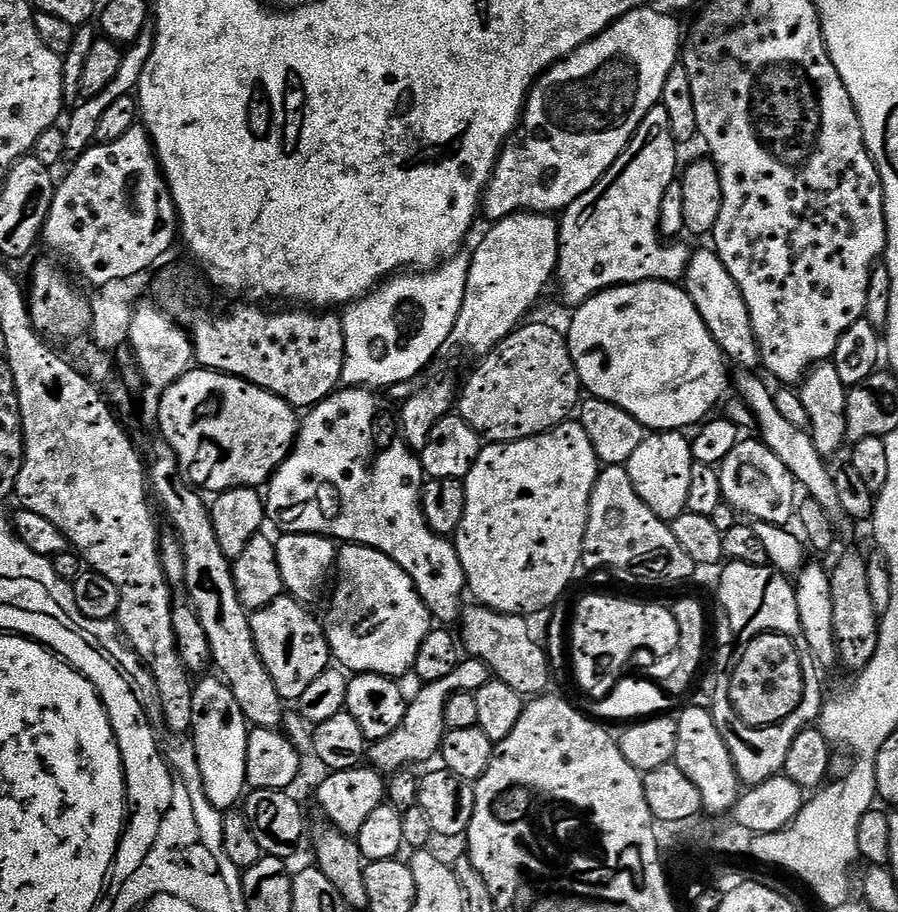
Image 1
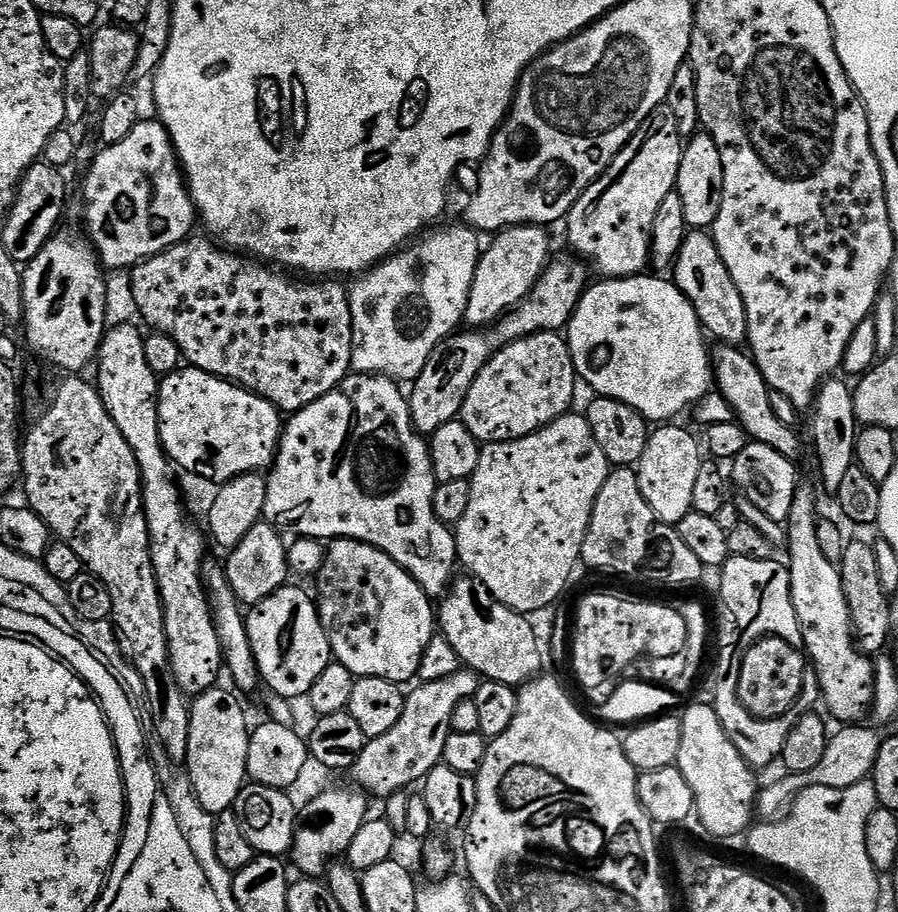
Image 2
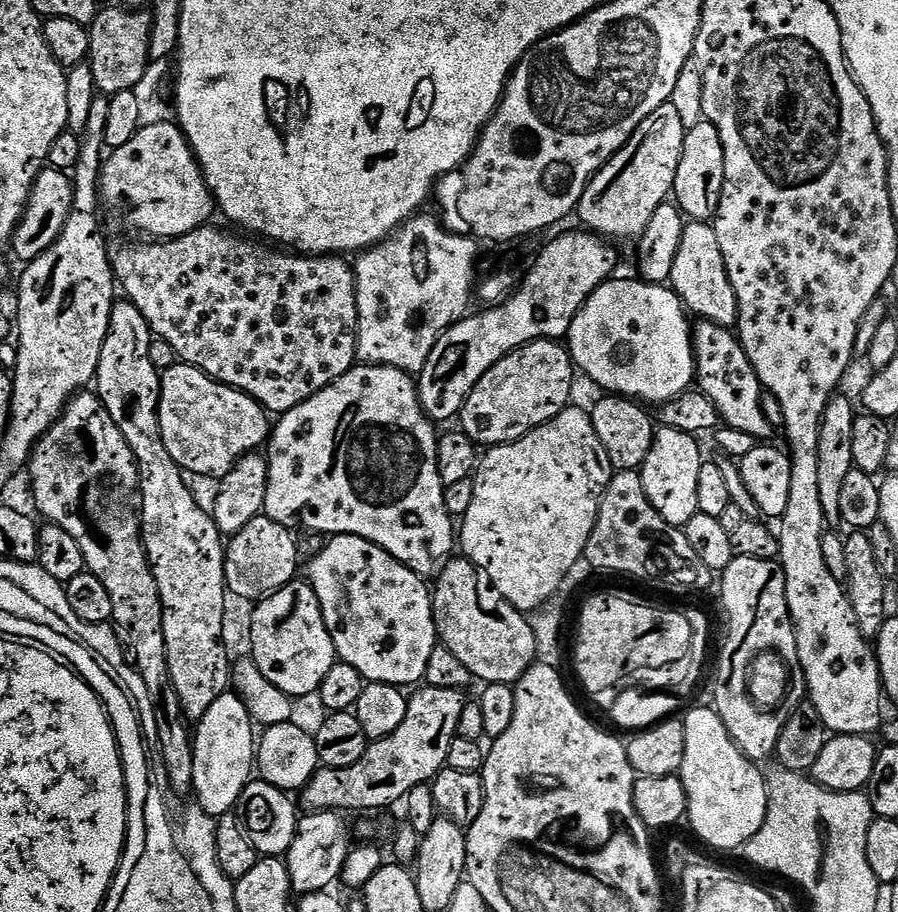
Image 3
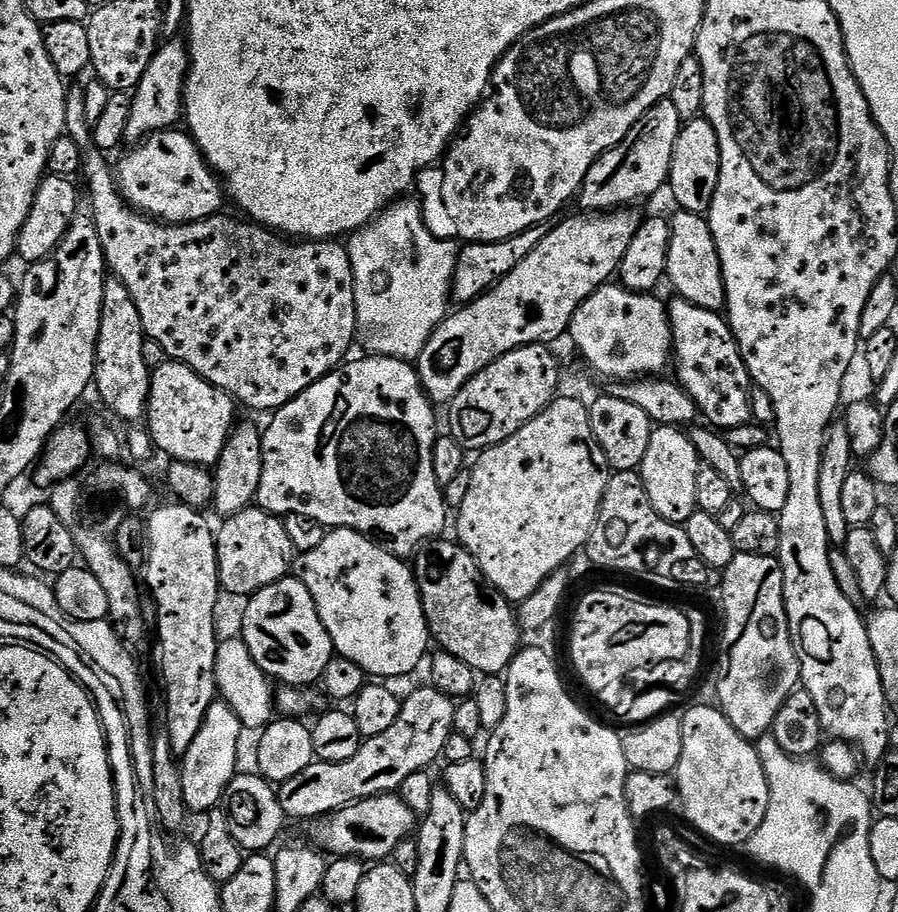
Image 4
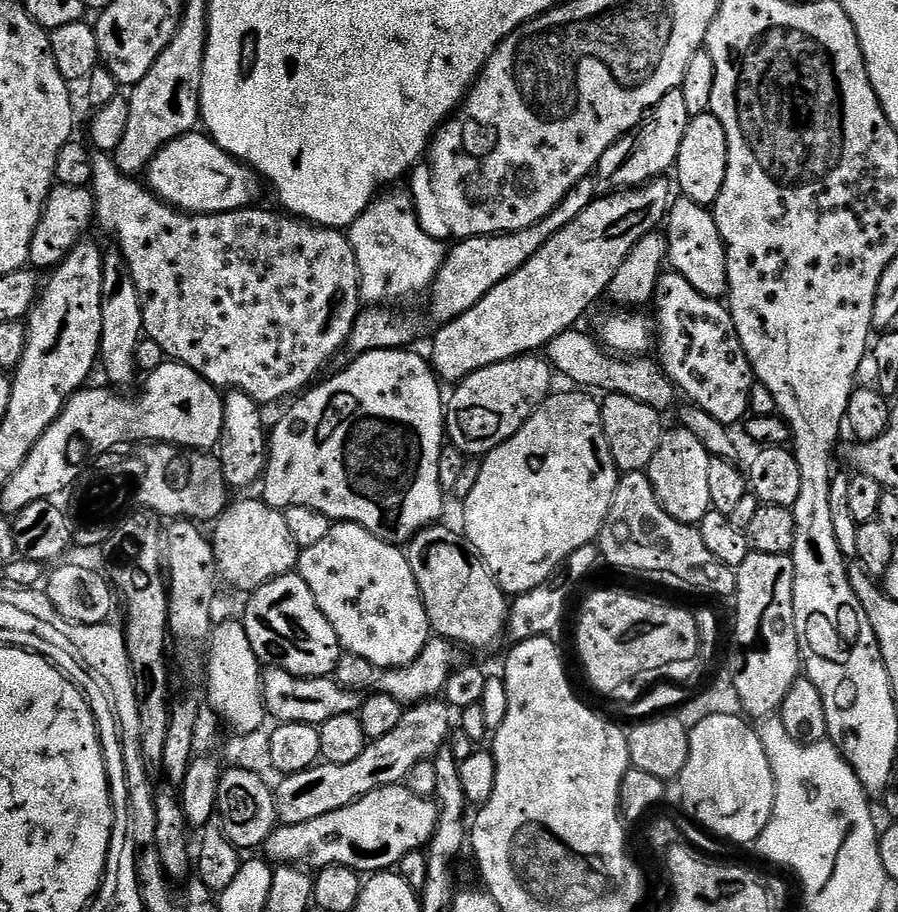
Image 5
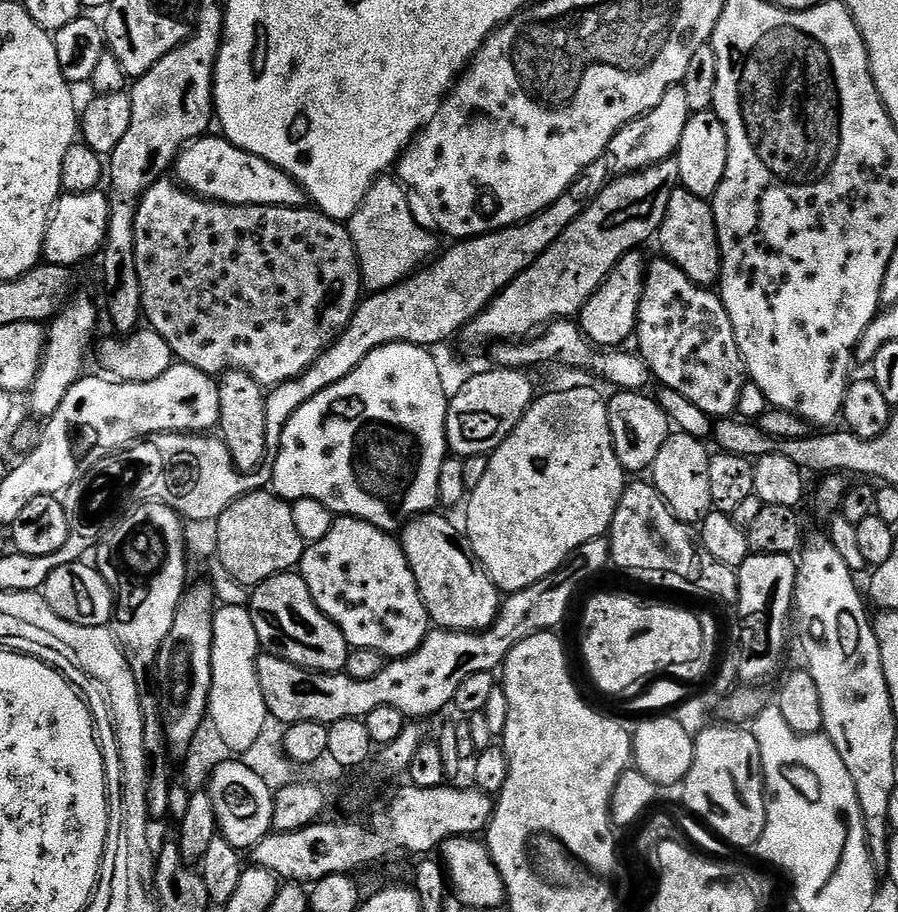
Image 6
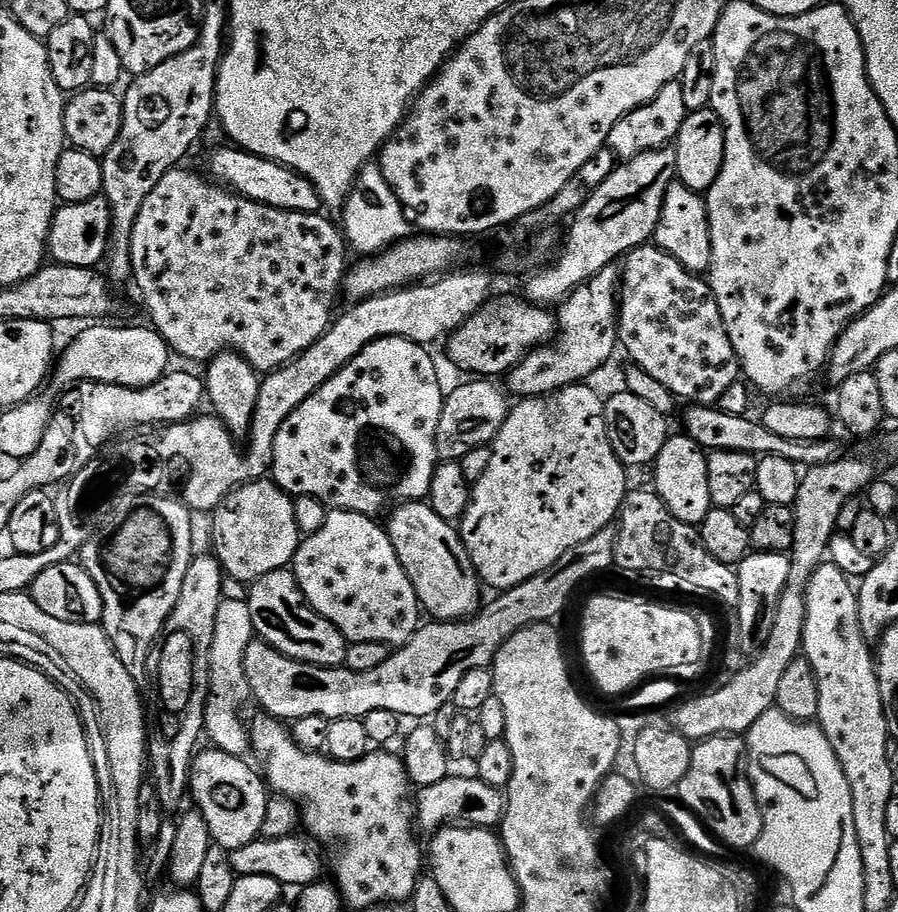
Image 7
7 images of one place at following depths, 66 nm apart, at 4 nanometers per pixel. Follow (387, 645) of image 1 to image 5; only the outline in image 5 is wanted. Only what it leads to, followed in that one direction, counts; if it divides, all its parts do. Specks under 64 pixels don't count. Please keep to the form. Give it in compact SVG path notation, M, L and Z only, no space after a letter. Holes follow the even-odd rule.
M336 522L333 523L331 527L332 529L330 529L325 536L318 537L309 548L305 547L303 551L301 551L298 561L298 575L304 579L306 586L310 586L310 594L314 594L314 602L318 602L318 606L322 610L322 614L326 614L330 626L334 626L334 634L338 634L341 649L343 649L345 653L366 659L376 670L405 668L407 664L413 664L418 658L418 654L422 654L422 650L428 644L430 629L428 626L428 615L424 609L424 600L420 597L418 582L414 578L414 570L410 570L410 562L408 561L407 555L405 555L397 545L388 544L382 538L370 534L370 530L366 530L357 524Z

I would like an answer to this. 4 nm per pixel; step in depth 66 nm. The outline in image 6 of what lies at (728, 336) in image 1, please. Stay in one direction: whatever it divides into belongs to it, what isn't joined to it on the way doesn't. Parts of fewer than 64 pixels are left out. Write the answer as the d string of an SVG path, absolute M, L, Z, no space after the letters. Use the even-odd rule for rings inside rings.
M679 186L673 188L666 206L664 220L660 224L658 241L665 257L678 265L694 283L712 286L720 278L720 239L711 203L705 197L695 196Z

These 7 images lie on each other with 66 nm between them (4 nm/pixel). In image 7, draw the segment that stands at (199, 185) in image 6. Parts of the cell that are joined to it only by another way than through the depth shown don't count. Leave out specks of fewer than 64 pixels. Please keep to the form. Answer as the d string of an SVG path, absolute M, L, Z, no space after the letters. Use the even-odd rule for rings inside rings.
M235 146L220 148L212 156L212 172L221 185L227 186L240 196L250 198L254 202L262 202L271 208L281 208L291 212L320 212L322 201L318 190L312 181L279 164L276 160L268 160L265 156L256 156L252 152L245 152Z

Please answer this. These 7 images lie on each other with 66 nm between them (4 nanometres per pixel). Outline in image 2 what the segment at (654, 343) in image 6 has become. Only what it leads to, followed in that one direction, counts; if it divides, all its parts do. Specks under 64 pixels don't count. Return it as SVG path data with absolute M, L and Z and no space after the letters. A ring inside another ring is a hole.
M720 346L711 353L710 359L714 369L715 387L730 402L736 419L755 443L770 446L778 450L788 460L795 461L800 452L800 440L785 418L774 415L774 406L770 406L770 389L758 370L755 360L747 351L736 346Z

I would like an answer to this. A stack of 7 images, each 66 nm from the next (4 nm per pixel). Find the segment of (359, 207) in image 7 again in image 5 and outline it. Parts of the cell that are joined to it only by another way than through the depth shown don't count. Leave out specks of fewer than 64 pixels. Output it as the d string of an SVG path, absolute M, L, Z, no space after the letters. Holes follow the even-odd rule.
M406 193L384 195L377 195L346 232L350 246L354 246L354 258L358 258L360 298L368 306L396 306L399 300L423 292L425 295L436 281L446 255L446 244L435 240L420 225L416 204Z

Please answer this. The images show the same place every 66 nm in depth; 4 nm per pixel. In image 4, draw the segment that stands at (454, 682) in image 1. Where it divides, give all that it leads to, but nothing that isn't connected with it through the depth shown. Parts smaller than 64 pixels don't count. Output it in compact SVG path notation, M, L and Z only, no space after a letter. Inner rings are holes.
M425 686L410 693L408 700L406 696L400 705L398 722L383 734L367 737L350 762L313 762L302 770L302 774L294 774L294 778L279 785L278 795L285 817L315 821L347 804L395 793L410 774L431 769L431 764L443 757L447 739L454 732L456 710L452 697L442 694L437 688Z

